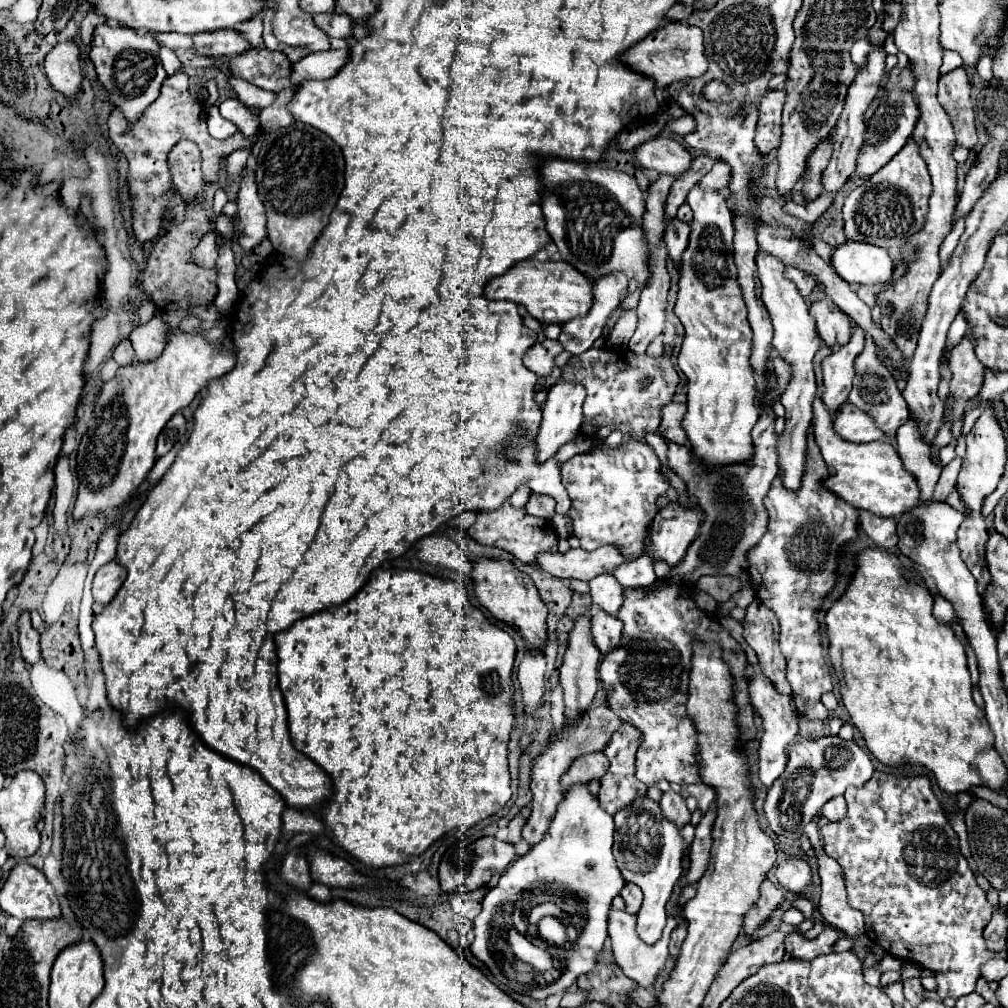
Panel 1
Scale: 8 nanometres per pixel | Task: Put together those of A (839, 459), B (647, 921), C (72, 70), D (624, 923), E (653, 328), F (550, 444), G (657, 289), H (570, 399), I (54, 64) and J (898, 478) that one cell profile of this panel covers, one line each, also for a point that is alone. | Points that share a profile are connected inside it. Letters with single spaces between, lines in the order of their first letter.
A J
B
C I
D
E G
F H

